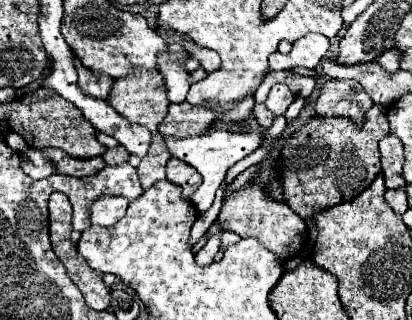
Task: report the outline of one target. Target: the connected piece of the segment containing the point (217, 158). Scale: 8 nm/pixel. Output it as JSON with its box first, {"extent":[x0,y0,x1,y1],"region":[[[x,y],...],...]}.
{"extent":[166,128,262,212],"region":[[[216,128],[208,136],[192,136],[192,138],[184,138],[184,140],[166,138],[166,146],[168,146],[170,154],[180,158],[180,160],[184,160],[192,168],[196,168],[196,172],[204,178],[202,186],[190,198],[198,212],[206,212],[212,206],[216,190],[220,188],[228,168],[234,166],[238,160],[246,158],[250,152],[254,152],[260,146],[260,142],[262,142],[262,132],[258,132],[258,130],[252,130],[252,132],[230,132],[230,130],[224,130],[224,128],[220,128],[220,130]]]}

